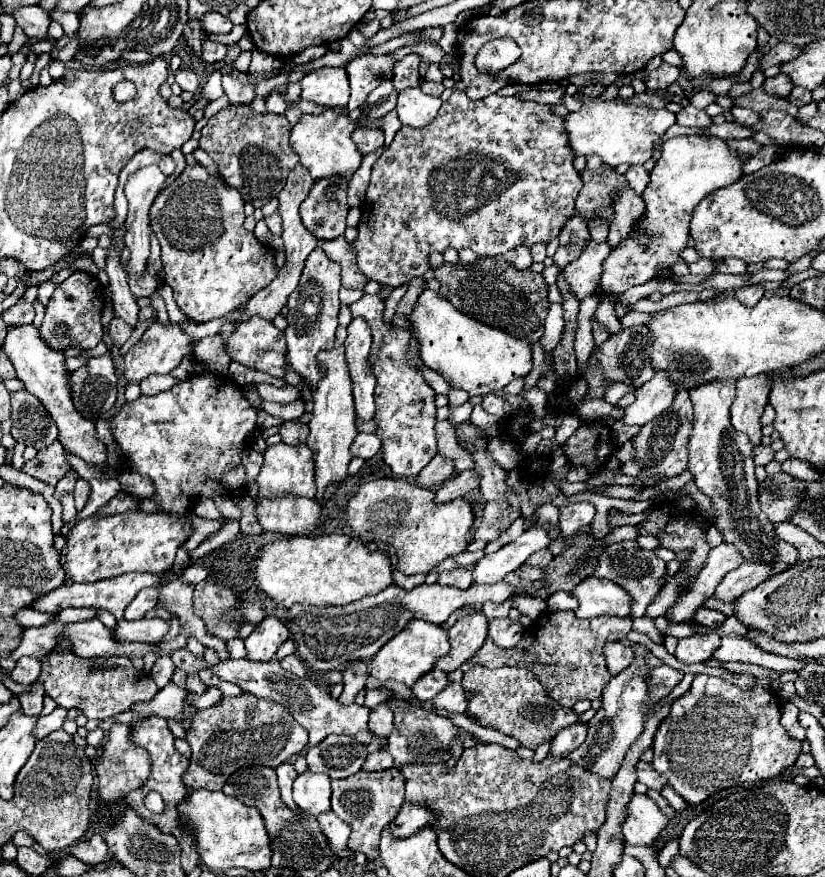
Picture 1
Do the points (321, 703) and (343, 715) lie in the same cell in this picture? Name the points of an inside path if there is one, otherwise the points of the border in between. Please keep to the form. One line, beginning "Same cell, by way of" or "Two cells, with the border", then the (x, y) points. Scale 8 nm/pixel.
Same cell, by way of (334, 711)

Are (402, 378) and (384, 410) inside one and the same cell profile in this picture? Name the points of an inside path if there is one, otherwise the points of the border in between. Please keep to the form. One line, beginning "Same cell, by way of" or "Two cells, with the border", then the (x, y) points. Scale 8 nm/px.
Same cell, by way of (393, 391)

